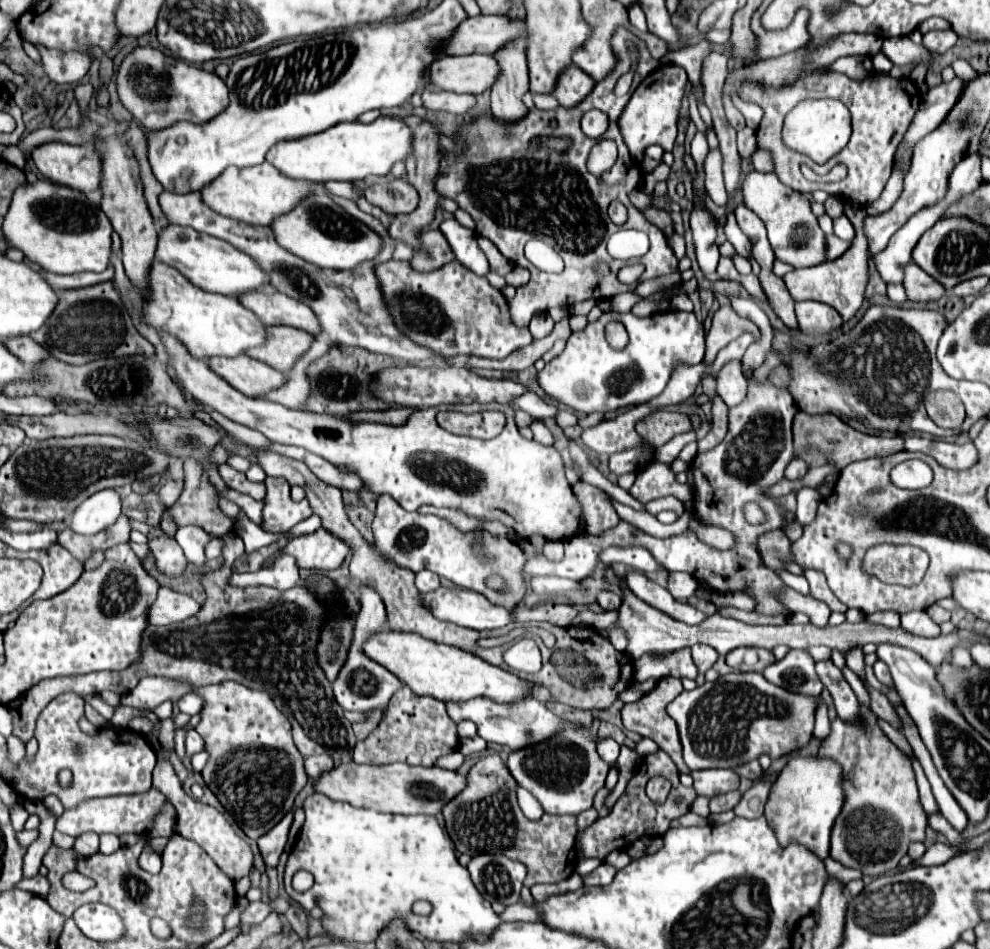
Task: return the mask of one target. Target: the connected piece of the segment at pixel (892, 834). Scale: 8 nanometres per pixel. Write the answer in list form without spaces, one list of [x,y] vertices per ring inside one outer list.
[[[860,704],[860,726],[848,724],[836,716],[836,720],[830,726],[830,734],[820,744],[820,754],[834,758],[846,774],[846,806],[842,808],[842,814],[838,816],[838,822],[834,824],[834,830],[832,830],[830,856],[842,866],[862,870],[866,876],[880,876],[890,870],[896,870],[898,860],[906,856],[908,844],[924,842],[924,830],[928,826],[926,812],[920,804],[916,776],[910,760],[880,730],[876,714],[862,704]]]

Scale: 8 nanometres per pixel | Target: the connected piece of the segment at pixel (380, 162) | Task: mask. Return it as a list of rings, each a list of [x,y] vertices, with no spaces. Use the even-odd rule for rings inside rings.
[[[380,116],[370,124],[342,122],[322,134],[310,134],[310,138],[298,138],[296,142],[278,142],[266,160],[282,170],[282,174],[298,180],[328,182],[328,180],[364,180],[366,176],[388,176],[396,162],[406,162],[412,154],[414,132],[404,120]]]

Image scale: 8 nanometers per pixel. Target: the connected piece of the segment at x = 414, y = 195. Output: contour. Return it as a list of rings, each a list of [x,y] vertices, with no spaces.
[[[386,178],[364,190],[366,200],[386,214],[410,214],[418,206],[418,192],[402,178]]]

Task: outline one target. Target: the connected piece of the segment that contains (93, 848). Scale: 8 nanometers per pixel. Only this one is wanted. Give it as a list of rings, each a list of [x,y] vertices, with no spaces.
[[[82,834],[80,838],[76,838],[74,852],[76,852],[78,858],[96,854],[98,852],[98,836],[96,834]]]

